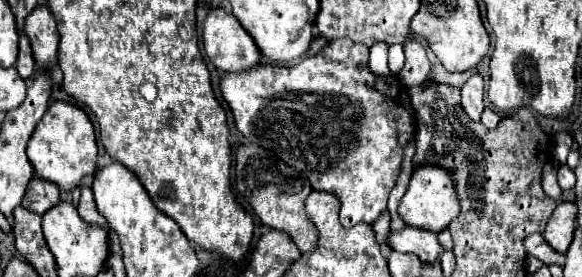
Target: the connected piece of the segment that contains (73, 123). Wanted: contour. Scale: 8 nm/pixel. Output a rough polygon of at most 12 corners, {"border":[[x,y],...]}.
{"border":[[50,104],[26,152],[36,176],[62,190],[96,172],[88,114]]}

